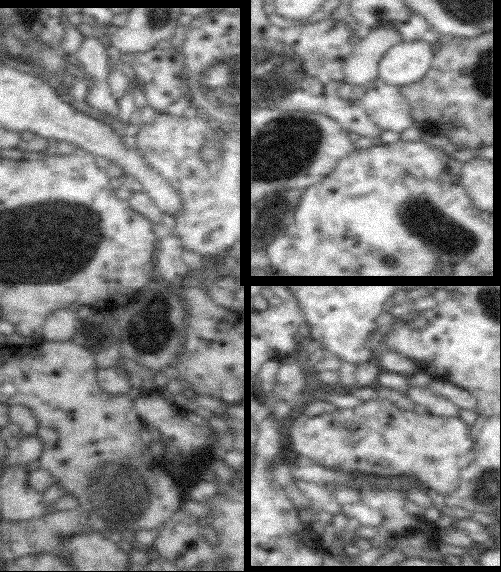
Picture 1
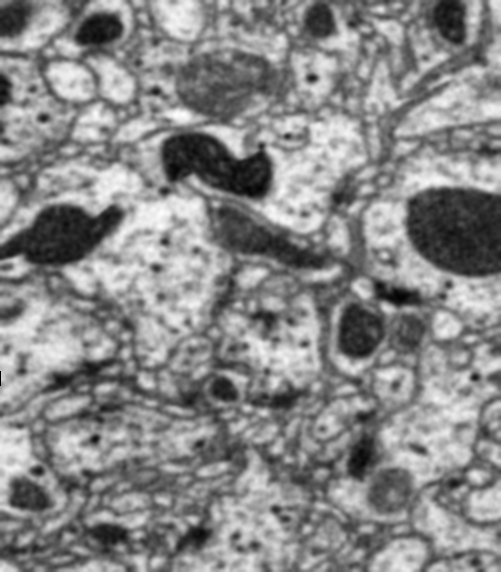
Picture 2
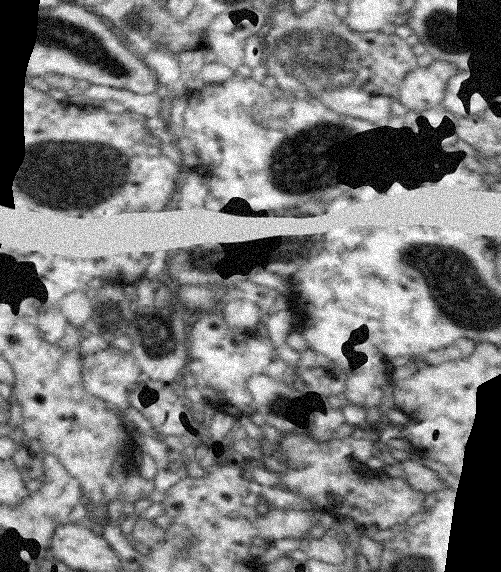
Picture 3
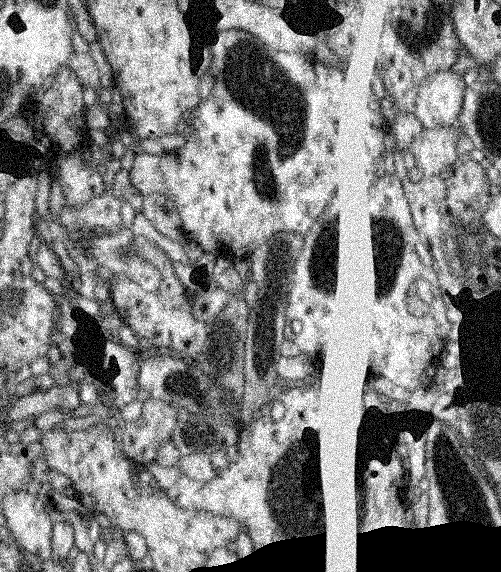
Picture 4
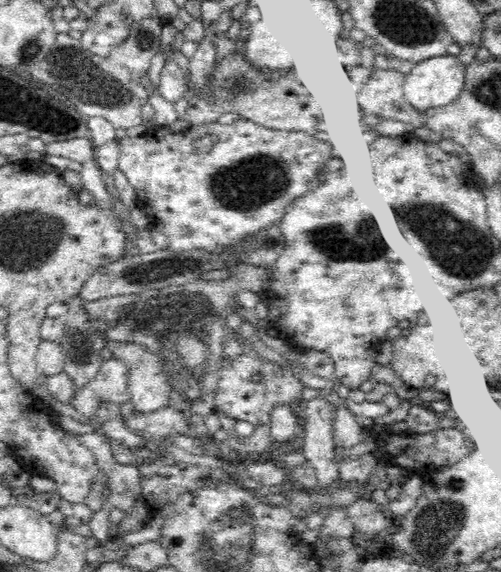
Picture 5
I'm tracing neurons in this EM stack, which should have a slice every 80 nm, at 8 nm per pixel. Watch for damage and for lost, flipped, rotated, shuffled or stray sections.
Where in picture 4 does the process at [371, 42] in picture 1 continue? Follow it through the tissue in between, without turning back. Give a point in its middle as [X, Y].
[432, 149]

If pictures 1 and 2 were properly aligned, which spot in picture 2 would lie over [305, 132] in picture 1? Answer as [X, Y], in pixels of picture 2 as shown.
[173, 147]

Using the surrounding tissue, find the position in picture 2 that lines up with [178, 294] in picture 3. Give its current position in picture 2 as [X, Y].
[346, 295]

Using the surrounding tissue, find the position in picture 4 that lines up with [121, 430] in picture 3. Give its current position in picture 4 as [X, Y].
[93, 411]

